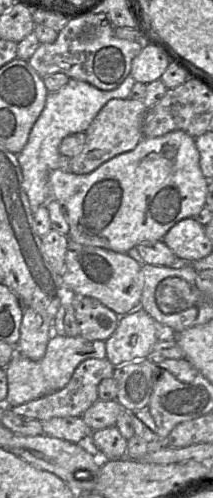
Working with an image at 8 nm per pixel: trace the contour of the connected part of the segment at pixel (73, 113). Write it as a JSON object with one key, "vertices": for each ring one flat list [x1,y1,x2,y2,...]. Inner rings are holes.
{"vertices":[[129,74,117,88,100,90,87,82,70,78,59,90,48,93,45,106,30,131,26,145,17,154,32,215,40,206,53,199,50,197,49,175,53,170,60,168,61,141,71,134,85,132,109,100,129,98,135,82,133,76]]}

